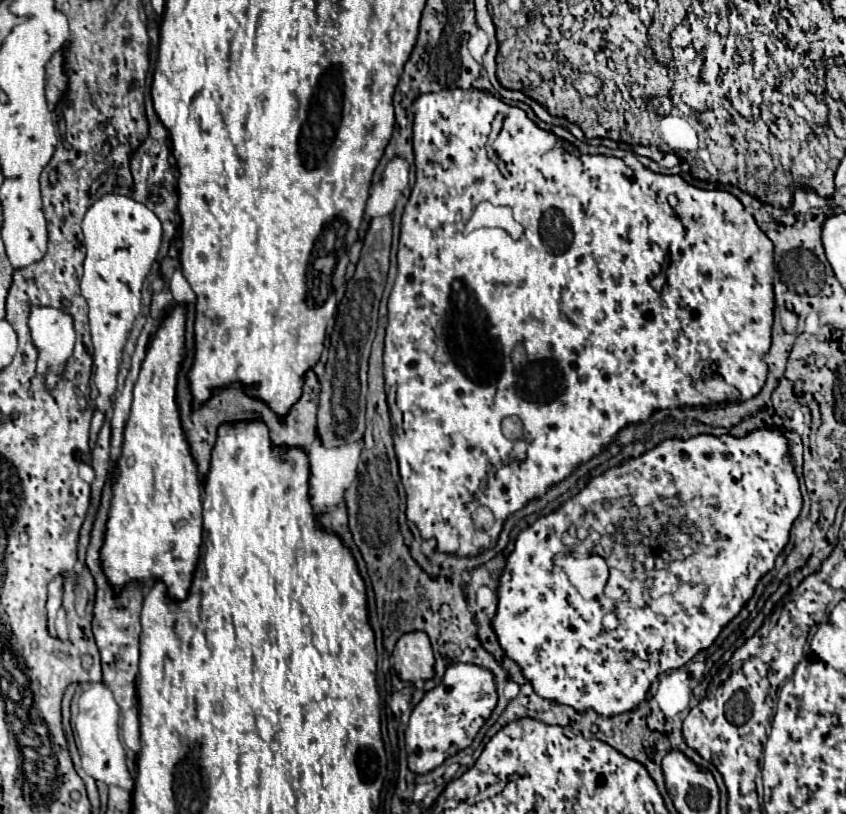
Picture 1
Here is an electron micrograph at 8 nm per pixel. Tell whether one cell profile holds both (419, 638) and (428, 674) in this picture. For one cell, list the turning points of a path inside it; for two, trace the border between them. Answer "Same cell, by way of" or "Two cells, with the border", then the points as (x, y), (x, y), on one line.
Same cell, by way of (424, 663)

